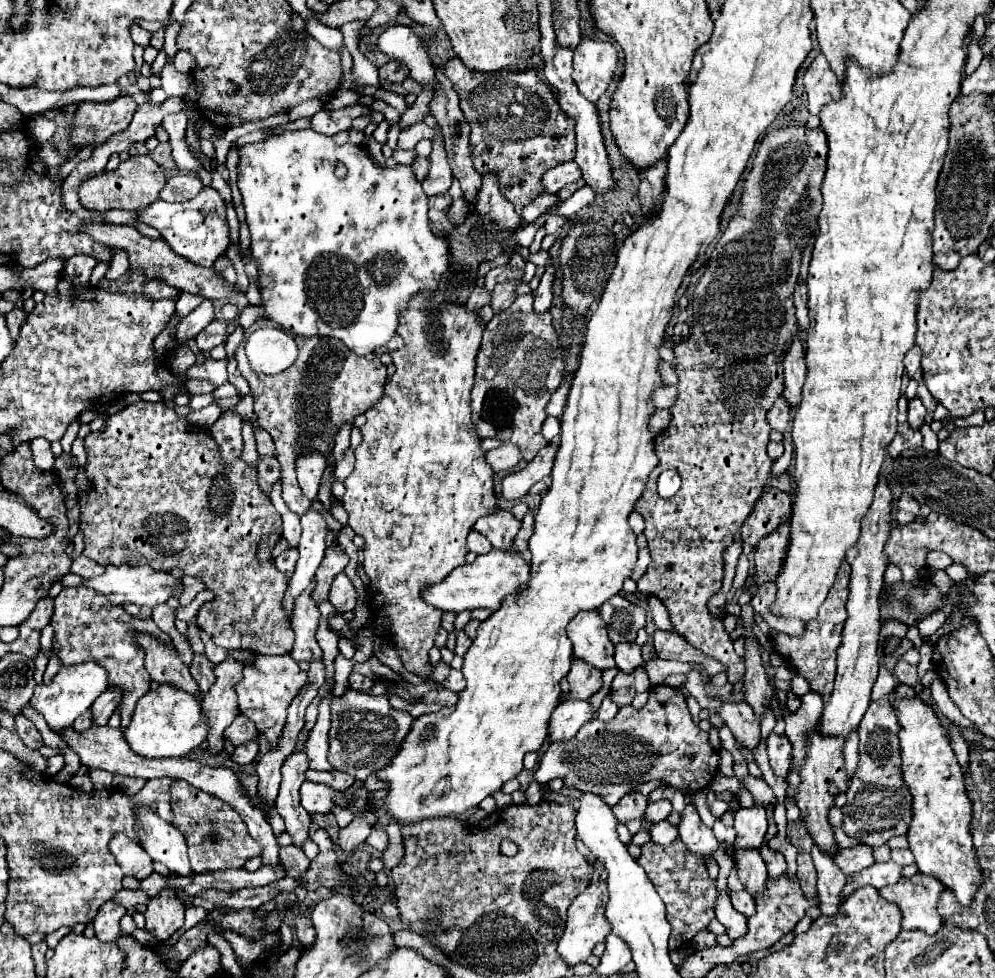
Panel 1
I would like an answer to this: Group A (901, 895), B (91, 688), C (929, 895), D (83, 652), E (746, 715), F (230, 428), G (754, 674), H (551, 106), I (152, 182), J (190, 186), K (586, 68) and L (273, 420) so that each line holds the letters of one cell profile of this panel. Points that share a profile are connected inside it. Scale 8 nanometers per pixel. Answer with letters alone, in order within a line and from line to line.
A C
B
D
E
F
G
H
I
J
K
L

